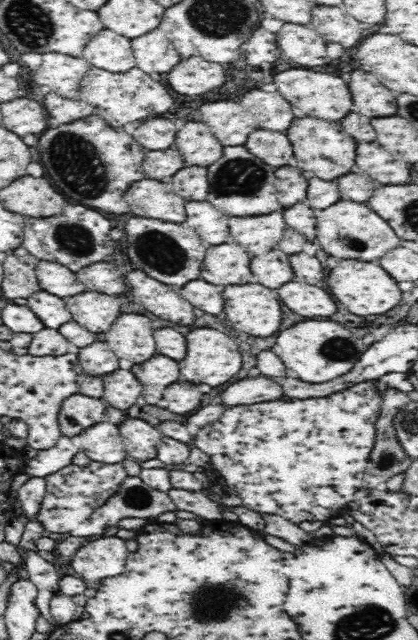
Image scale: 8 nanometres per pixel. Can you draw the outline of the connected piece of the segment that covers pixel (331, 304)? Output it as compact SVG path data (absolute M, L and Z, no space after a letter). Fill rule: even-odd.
M301 280L285 282L276 288L281 302L285 302L293 312L303 314L307 318L315 316L331 316L337 312L335 300L321 288L305 284Z

